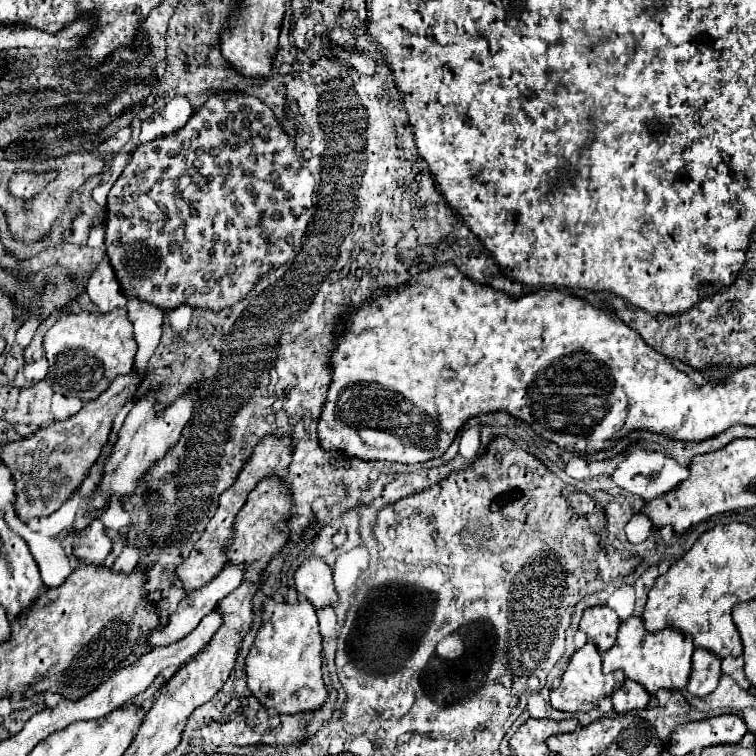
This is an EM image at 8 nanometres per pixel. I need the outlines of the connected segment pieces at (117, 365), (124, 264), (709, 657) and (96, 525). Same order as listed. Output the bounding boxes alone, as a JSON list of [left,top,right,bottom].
[[44,309,136,401],[106,91,314,311],[688,648,720,697],[74,517,112,565]]

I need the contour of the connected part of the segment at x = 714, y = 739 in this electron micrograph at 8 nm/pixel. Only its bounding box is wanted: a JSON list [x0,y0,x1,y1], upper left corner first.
[668,715,748,755]

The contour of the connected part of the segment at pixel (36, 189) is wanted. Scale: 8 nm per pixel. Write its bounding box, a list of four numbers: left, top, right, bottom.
[8,171,58,199]

